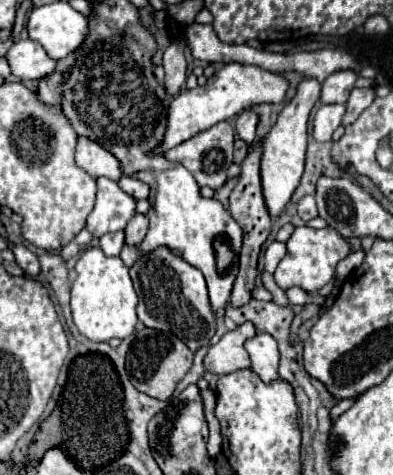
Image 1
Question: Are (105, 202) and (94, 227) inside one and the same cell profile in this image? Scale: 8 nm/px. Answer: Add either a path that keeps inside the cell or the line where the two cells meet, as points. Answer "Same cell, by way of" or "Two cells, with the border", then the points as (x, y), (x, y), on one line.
Same cell, by way of (96, 215)

